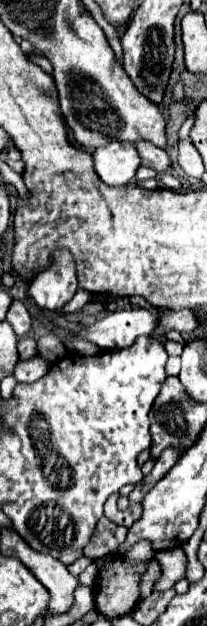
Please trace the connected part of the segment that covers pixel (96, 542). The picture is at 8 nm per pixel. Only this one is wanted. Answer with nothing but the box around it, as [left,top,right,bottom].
[84,516,126,562]

